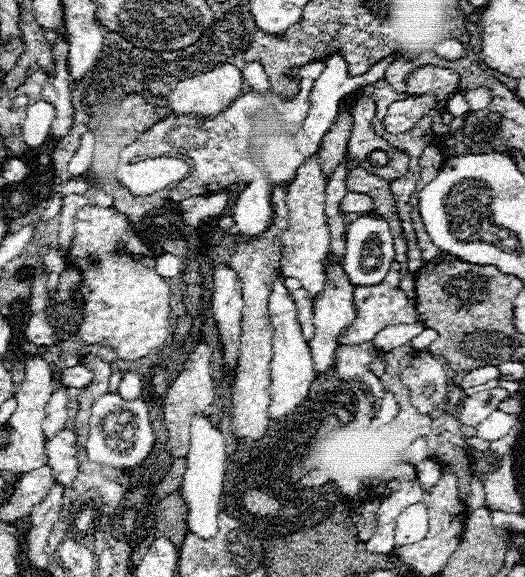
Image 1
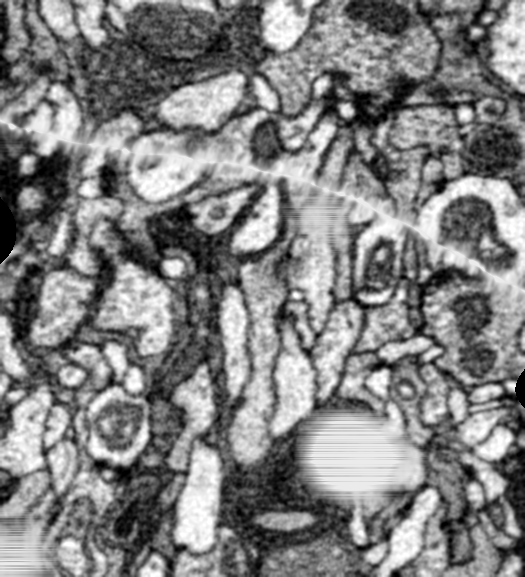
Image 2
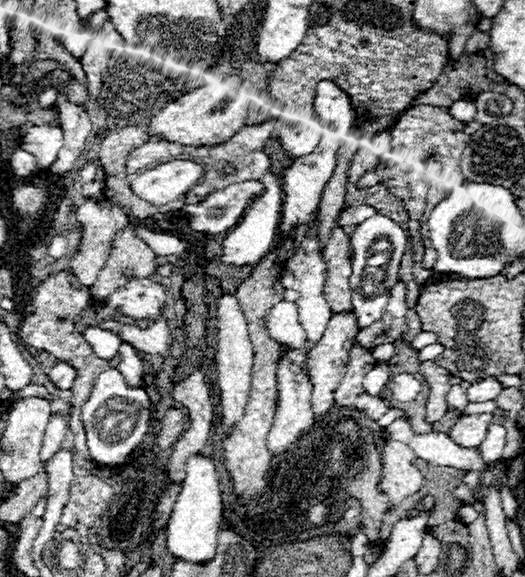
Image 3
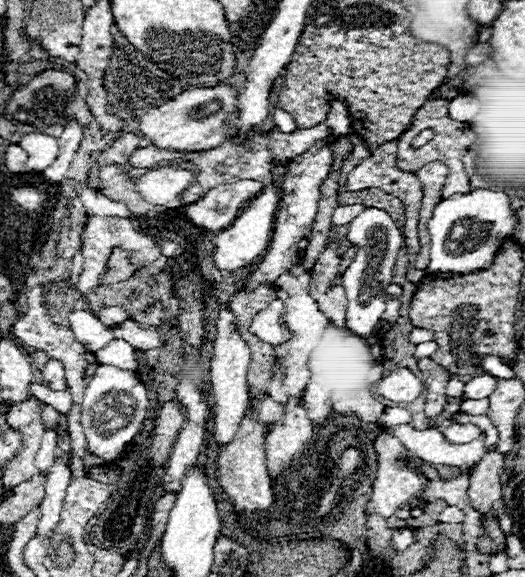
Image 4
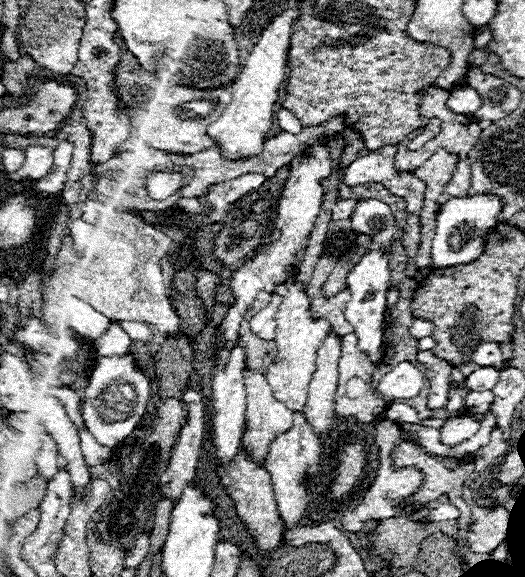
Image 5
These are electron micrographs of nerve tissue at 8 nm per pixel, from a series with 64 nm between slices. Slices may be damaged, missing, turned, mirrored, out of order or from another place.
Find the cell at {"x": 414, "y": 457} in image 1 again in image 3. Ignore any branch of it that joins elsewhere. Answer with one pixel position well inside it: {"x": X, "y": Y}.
{"x": 401, "y": 480}

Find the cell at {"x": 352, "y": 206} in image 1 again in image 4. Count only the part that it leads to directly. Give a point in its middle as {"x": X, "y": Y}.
{"x": 345, "y": 214}

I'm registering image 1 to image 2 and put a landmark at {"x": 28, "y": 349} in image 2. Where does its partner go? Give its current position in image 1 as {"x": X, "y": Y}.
{"x": 24, "y": 352}

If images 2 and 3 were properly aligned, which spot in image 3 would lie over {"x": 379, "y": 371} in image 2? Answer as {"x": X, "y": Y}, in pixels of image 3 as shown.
{"x": 378, "y": 371}

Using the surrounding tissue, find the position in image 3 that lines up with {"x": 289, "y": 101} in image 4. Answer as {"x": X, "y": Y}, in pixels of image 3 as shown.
{"x": 285, "y": 101}

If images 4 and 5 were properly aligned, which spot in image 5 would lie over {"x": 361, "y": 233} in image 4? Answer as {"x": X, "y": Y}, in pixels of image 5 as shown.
{"x": 363, "y": 228}

